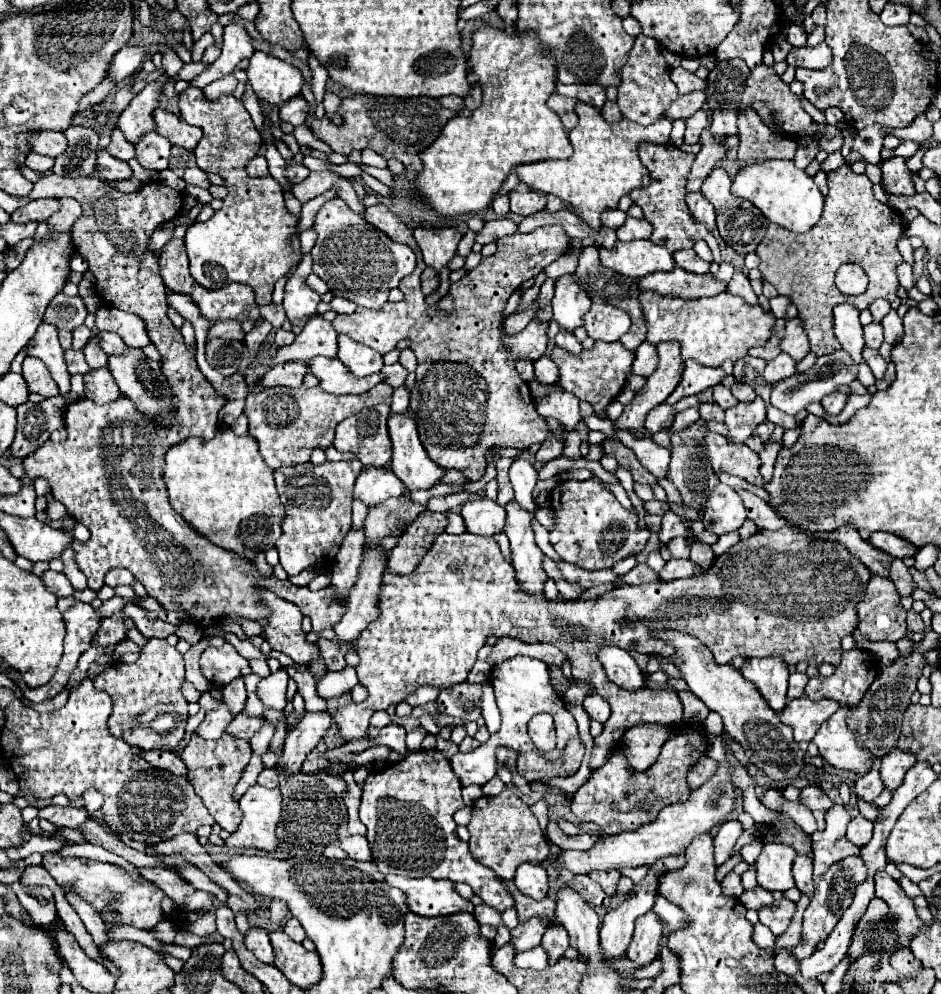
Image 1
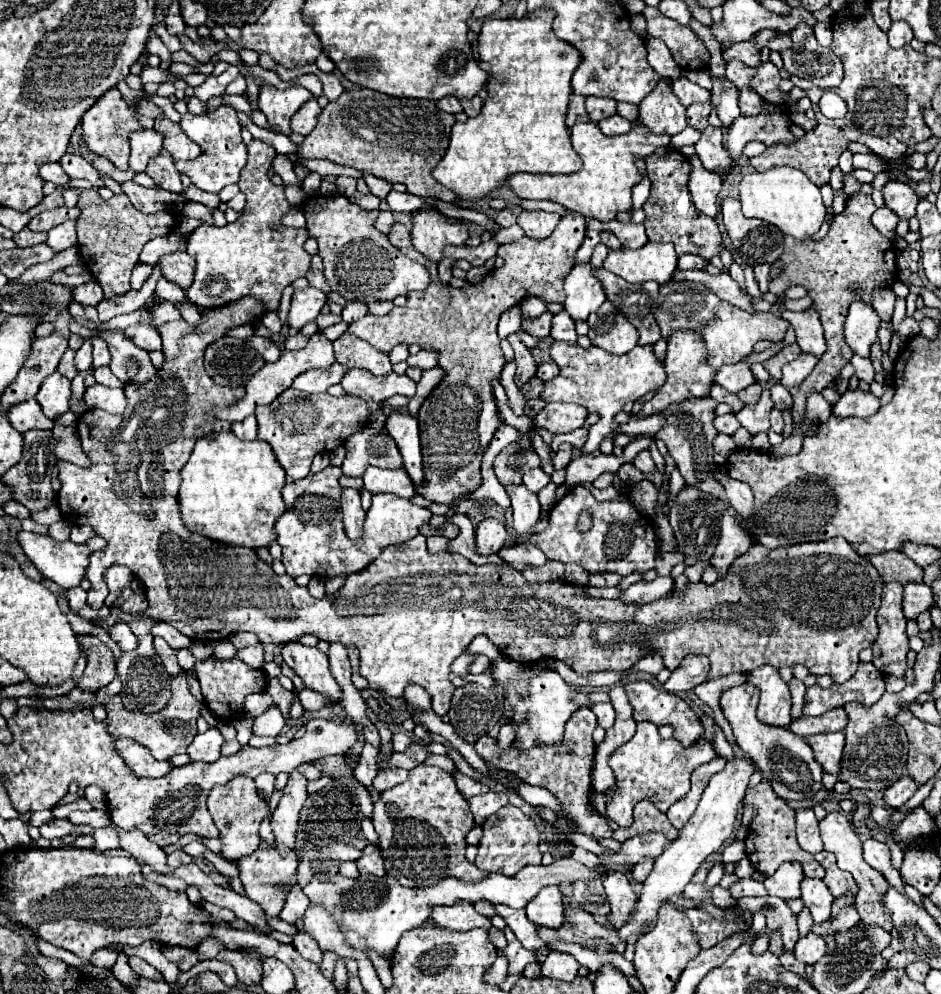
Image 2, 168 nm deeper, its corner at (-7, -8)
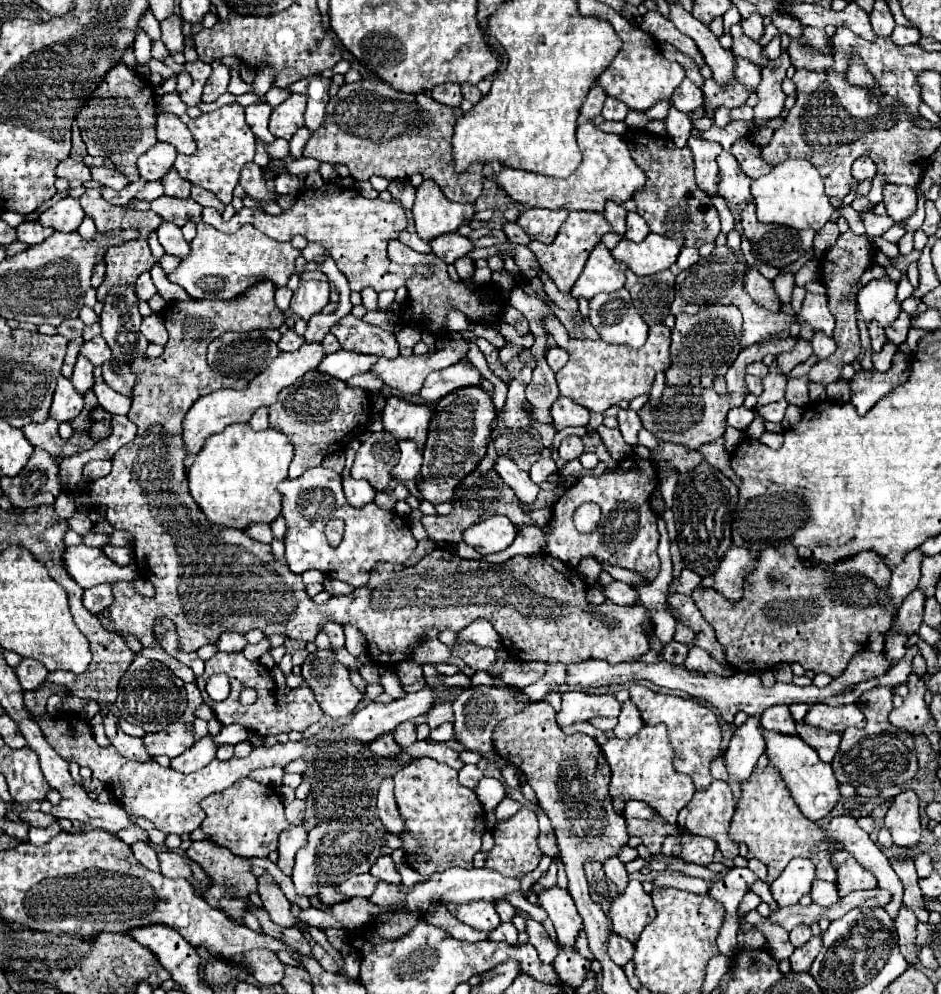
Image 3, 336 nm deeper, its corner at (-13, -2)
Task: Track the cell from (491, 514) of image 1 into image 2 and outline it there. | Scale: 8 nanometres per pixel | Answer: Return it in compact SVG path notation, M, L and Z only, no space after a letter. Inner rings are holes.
M488 516L476 526L476 548L480 554L494 554L498 552L506 542L506 528L500 520Z

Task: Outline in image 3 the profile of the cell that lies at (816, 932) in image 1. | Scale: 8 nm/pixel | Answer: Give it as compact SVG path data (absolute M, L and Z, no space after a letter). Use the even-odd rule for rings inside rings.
M814 936L810 942L806 942L802 948L796 948L794 954L790 956L790 970L800 974L800 972L808 972L814 958L818 956L818 950L822 948L822 938Z

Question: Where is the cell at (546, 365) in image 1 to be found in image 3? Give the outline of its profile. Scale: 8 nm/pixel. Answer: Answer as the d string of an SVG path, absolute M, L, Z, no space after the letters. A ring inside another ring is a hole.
M554 346L554 348L550 348L550 350L546 352L546 362L548 362L548 366L550 366L554 372L558 372L558 370L568 362L568 352L562 350L560 346Z

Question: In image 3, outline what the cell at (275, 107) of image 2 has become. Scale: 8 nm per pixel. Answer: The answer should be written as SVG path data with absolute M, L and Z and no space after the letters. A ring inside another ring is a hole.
M292 94L286 102L274 108L270 116L270 132L276 138L290 140L298 128L304 126L304 110L306 110L306 96Z

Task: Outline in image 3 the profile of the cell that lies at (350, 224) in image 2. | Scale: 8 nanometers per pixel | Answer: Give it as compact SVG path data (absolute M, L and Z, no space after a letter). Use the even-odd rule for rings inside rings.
M330 182L322 188L304 190L296 198L296 202L278 216L264 214L262 210L254 208L242 208L230 220L224 220L218 210L204 208L202 220L224 234L232 234L240 226L252 224L254 228L278 242L290 242L294 236L304 236L308 242L316 242L330 252L338 270L346 276L352 292L360 292L366 286L372 286L376 292L398 290L414 272L426 274L426 268L396 264L388 258L388 242L396 240L398 234L406 228L406 212L400 204L396 204L394 200L384 202L380 198L368 200L354 188L342 188Z

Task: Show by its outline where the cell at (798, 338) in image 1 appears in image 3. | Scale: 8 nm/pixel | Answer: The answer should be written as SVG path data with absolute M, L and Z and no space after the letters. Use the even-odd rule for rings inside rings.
M806 292L800 318L802 318L804 322L808 322L816 332L820 330L820 332L824 332L826 336L832 336L832 330L834 330L834 316L830 314L826 296Z

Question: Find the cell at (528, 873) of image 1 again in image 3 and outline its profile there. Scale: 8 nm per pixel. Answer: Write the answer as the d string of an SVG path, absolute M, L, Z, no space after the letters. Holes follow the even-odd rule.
M548 888L538 896L540 906L548 912L548 918L554 922L558 944L574 948L576 938L582 930L582 918L570 898L570 892L564 888Z

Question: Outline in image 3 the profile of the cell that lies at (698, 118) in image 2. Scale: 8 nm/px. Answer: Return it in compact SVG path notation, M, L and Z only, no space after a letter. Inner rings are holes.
M710 78L704 84L704 98L714 108L718 108L718 106L726 106L726 108L742 106L742 104L746 104L750 94L752 94L752 90L740 82L734 82L734 86L718 86L718 82L714 82Z

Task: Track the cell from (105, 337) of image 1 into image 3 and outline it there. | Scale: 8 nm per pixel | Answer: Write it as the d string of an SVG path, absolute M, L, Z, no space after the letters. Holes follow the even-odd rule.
M94 336L90 342L84 342L80 354L84 358L88 358L94 366L102 366L106 360L112 358L112 352L110 352L110 348L102 336Z

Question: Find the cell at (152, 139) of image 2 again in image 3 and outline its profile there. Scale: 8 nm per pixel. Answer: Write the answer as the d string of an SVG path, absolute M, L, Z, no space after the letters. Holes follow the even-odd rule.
M158 142L152 150L148 150L146 154L142 154L138 158L140 178L144 178L146 182L164 178L168 174L168 170L172 168L174 160L176 160L174 146L168 146L166 142Z

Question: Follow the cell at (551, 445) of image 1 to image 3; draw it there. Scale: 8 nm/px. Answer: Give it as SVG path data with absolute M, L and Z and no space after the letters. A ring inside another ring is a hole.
M578 436L564 438L560 448L558 448L558 454L560 454L562 460L576 460L576 458L582 456L582 452L584 452L584 442Z

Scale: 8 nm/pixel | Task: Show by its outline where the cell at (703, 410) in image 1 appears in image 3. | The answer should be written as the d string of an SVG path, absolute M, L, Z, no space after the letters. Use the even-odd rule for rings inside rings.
M744 406L734 408L734 410L728 412L728 426L736 428L736 430L746 430L752 420L754 420L754 412L744 408Z

